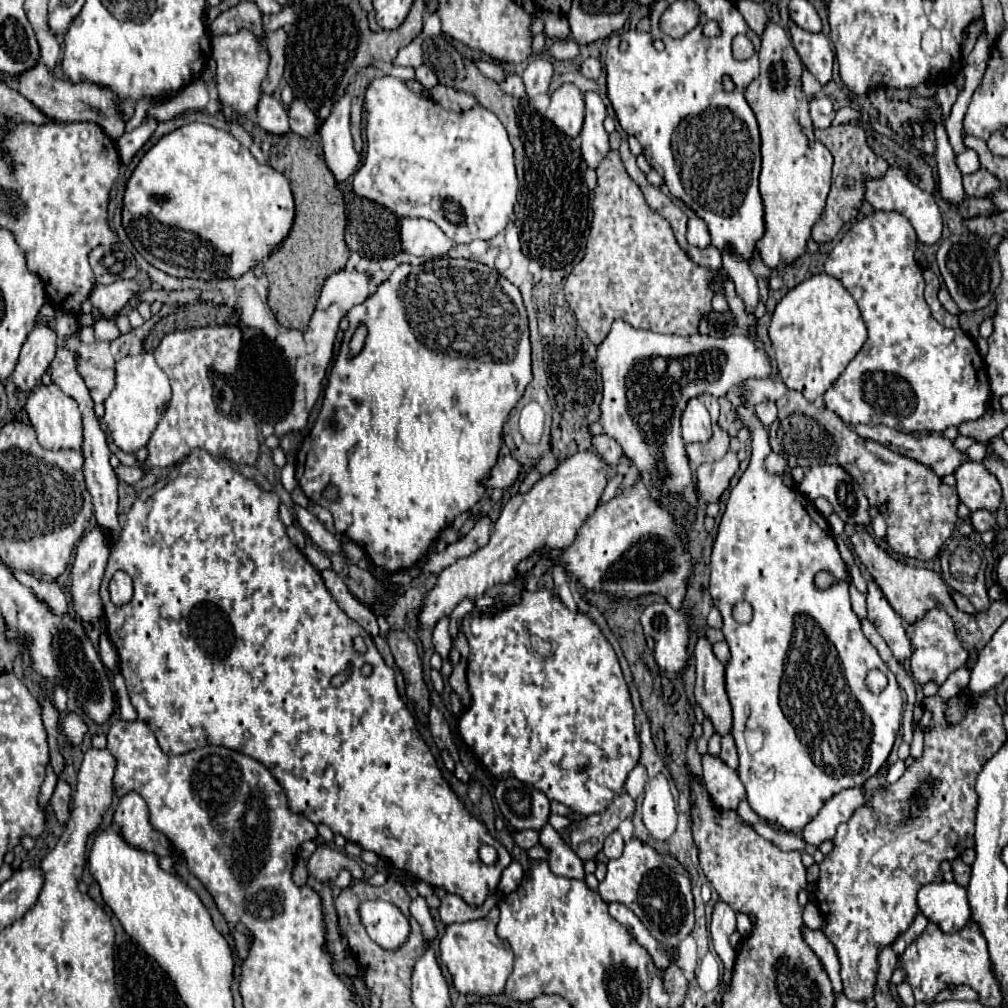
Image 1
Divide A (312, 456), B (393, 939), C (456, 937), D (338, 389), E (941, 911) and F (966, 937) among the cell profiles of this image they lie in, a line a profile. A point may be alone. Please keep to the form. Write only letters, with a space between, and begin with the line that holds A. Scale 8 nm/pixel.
A D
B
C
E
F

